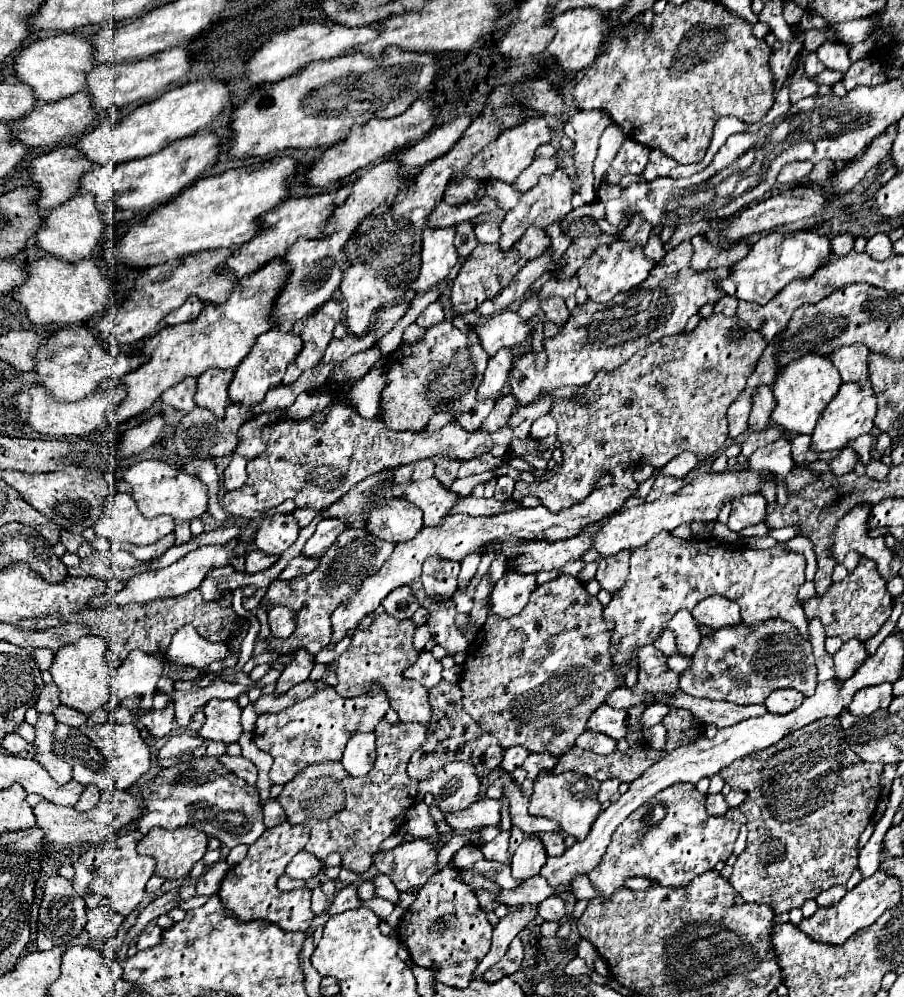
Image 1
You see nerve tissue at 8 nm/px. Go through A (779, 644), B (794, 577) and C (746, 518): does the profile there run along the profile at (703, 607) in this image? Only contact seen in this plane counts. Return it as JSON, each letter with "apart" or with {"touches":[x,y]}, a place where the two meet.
{"A":{"touches":[727,627]},"B":{"touches":[724,597]},"C":"apart"}

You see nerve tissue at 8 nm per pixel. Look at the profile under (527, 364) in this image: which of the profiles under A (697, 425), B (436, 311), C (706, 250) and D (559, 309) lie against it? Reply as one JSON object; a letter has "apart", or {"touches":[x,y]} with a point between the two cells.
{"A":{"touches":[616,368]},"B":"apart","C":{"touches":[690,258]},"D":{"touches":[566,322]}}

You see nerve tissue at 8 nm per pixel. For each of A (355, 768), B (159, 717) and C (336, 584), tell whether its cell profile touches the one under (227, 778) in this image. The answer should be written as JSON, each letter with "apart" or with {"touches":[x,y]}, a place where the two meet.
{"A":"apart","B":"apart","C":"apart"}

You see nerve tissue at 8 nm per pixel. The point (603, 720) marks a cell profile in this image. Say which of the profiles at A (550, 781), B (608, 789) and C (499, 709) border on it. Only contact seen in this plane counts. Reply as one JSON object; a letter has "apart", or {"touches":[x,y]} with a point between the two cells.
{"A":"apart","B":"apart","C":{"touches":[592,713]}}

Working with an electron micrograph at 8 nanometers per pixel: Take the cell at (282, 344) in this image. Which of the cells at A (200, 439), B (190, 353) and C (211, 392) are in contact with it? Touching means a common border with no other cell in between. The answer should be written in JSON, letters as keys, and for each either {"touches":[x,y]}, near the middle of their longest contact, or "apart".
{"A":{"touches":[239,405]},"B":{"touches":[253,345]},"C":{"touches":[228,386]}}

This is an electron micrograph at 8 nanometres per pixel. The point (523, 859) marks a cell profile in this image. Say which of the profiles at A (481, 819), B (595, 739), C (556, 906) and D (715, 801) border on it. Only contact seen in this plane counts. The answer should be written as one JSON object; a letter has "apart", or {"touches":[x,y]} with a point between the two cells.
{"A":"apart","B":"apart","C":"apart","D":"apart"}

